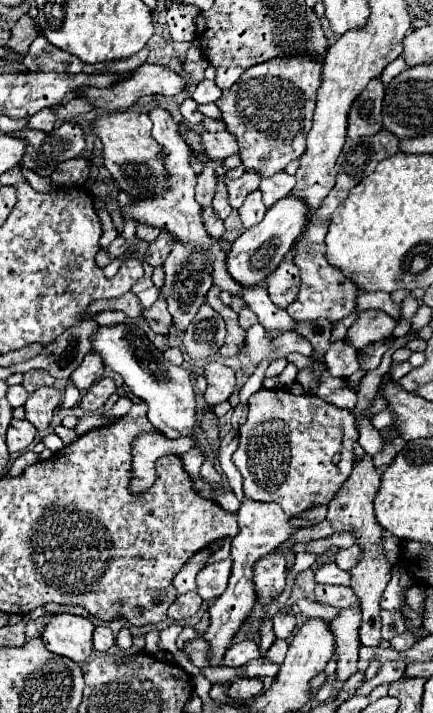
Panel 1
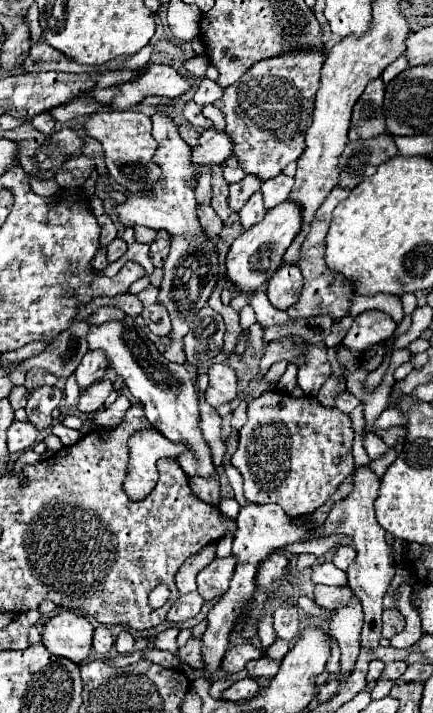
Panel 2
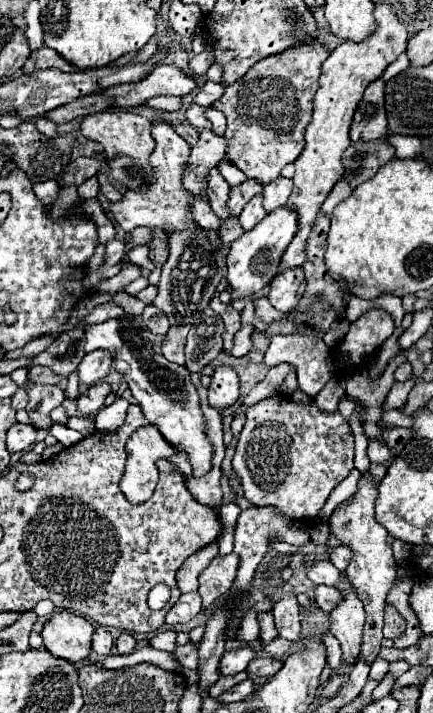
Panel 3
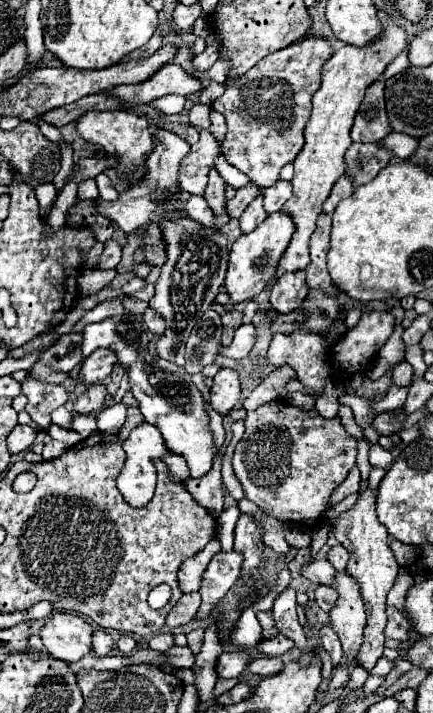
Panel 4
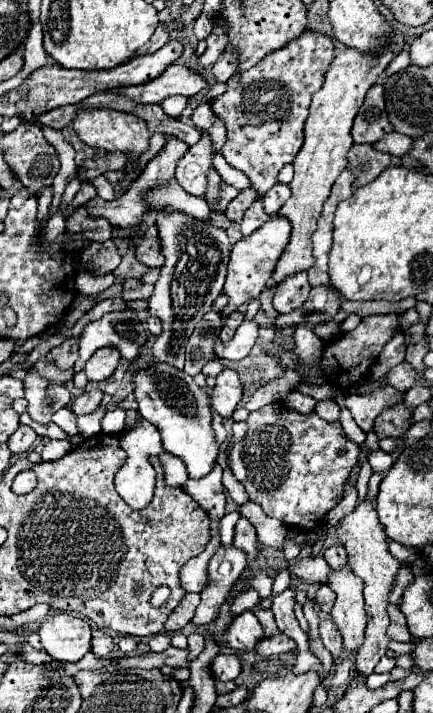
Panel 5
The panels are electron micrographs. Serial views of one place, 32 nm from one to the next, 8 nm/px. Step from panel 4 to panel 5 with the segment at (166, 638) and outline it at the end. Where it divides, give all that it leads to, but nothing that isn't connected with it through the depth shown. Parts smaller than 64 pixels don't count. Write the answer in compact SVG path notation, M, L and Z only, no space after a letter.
M156 634L150 638L150 650L152 652L162 652L166 648L170 648L170 636L168 634Z

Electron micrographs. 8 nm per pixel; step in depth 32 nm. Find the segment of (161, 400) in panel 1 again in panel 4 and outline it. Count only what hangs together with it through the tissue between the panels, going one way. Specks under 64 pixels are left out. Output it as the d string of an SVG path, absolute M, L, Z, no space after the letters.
M122 312L108 316L102 322L88 324L82 332L82 360L86 360L98 346L112 348L118 354L118 362L126 368L130 374L130 386L132 394L138 400L138 408L146 422L154 424L164 438L166 448L172 454L178 454L186 460L190 468L192 478L200 478L210 472L212 460L218 452L214 446L212 432L208 428L210 418L206 412L206 400L202 398L200 390L194 386L190 374L186 374L184 368L166 362L158 358L156 354L150 354L150 346L146 344L148 332L144 328L144 322L132 314Z

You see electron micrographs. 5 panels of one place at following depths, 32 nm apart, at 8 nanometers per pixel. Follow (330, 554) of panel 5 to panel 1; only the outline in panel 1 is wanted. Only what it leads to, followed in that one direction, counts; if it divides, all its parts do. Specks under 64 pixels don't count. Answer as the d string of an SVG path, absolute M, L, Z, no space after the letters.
M354 544L350 548L344 548L344 550L338 550L336 556L334 556L334 562L338 568L342 570L350 570L356 562L358 562L358 556L360 556L360 548Z

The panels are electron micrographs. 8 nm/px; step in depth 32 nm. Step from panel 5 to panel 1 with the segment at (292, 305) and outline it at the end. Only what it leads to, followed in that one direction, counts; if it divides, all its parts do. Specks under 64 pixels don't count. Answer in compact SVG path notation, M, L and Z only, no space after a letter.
M284 260L266 280L270 300L280 306L288 308L296 300L296 292L300 290L300 272L294 262Z

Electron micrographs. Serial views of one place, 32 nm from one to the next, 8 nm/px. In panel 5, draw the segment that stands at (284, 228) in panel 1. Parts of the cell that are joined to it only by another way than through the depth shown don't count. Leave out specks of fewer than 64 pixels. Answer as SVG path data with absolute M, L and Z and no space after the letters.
M270 216L270 222L266 222L262 228L258 228L258 232L254 232L248 238L242 238L240 242L236 242L232 246L230 262L228 262L228 276L226 276L226 284L224 284L224 294L228 296L228 304L222 310L222 318L230 316L234 310L238 310L238 306L260 296L260 292L266 288L268 280L272 278L274 264L276 264L280 252L288 244L290 232L292 232L292 226L286 218Z

